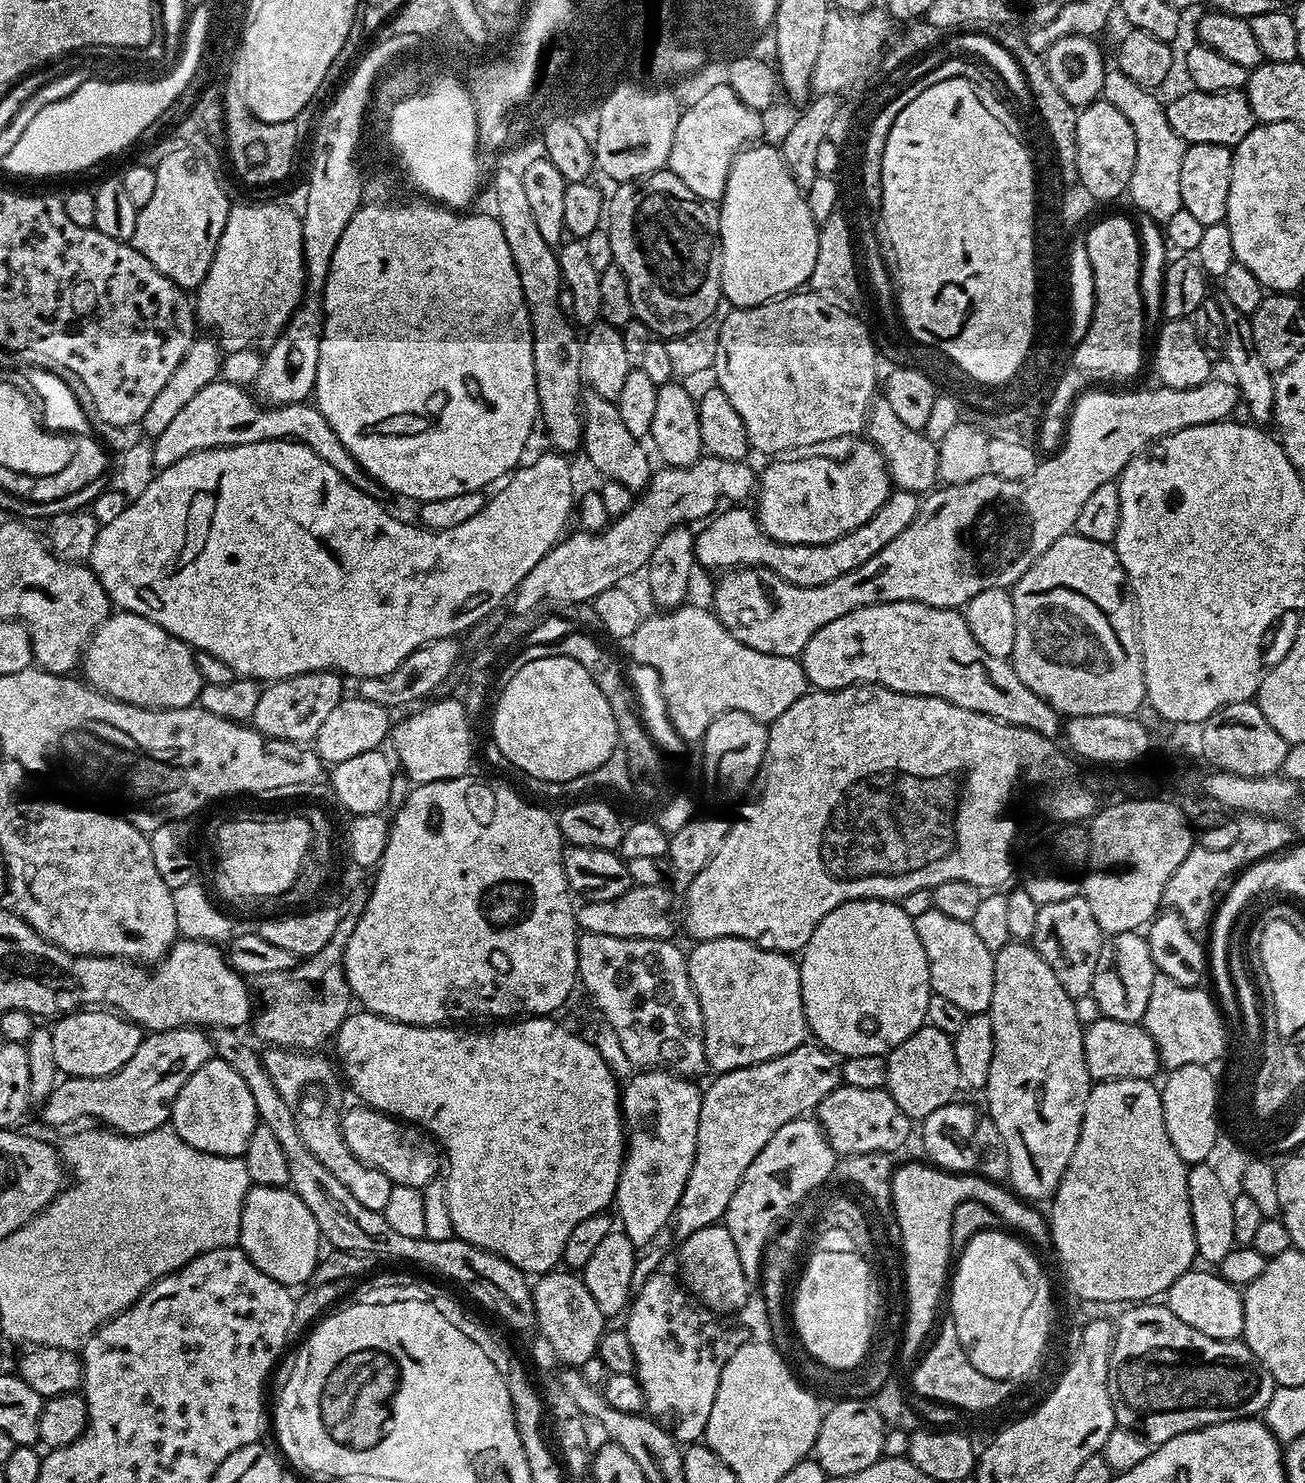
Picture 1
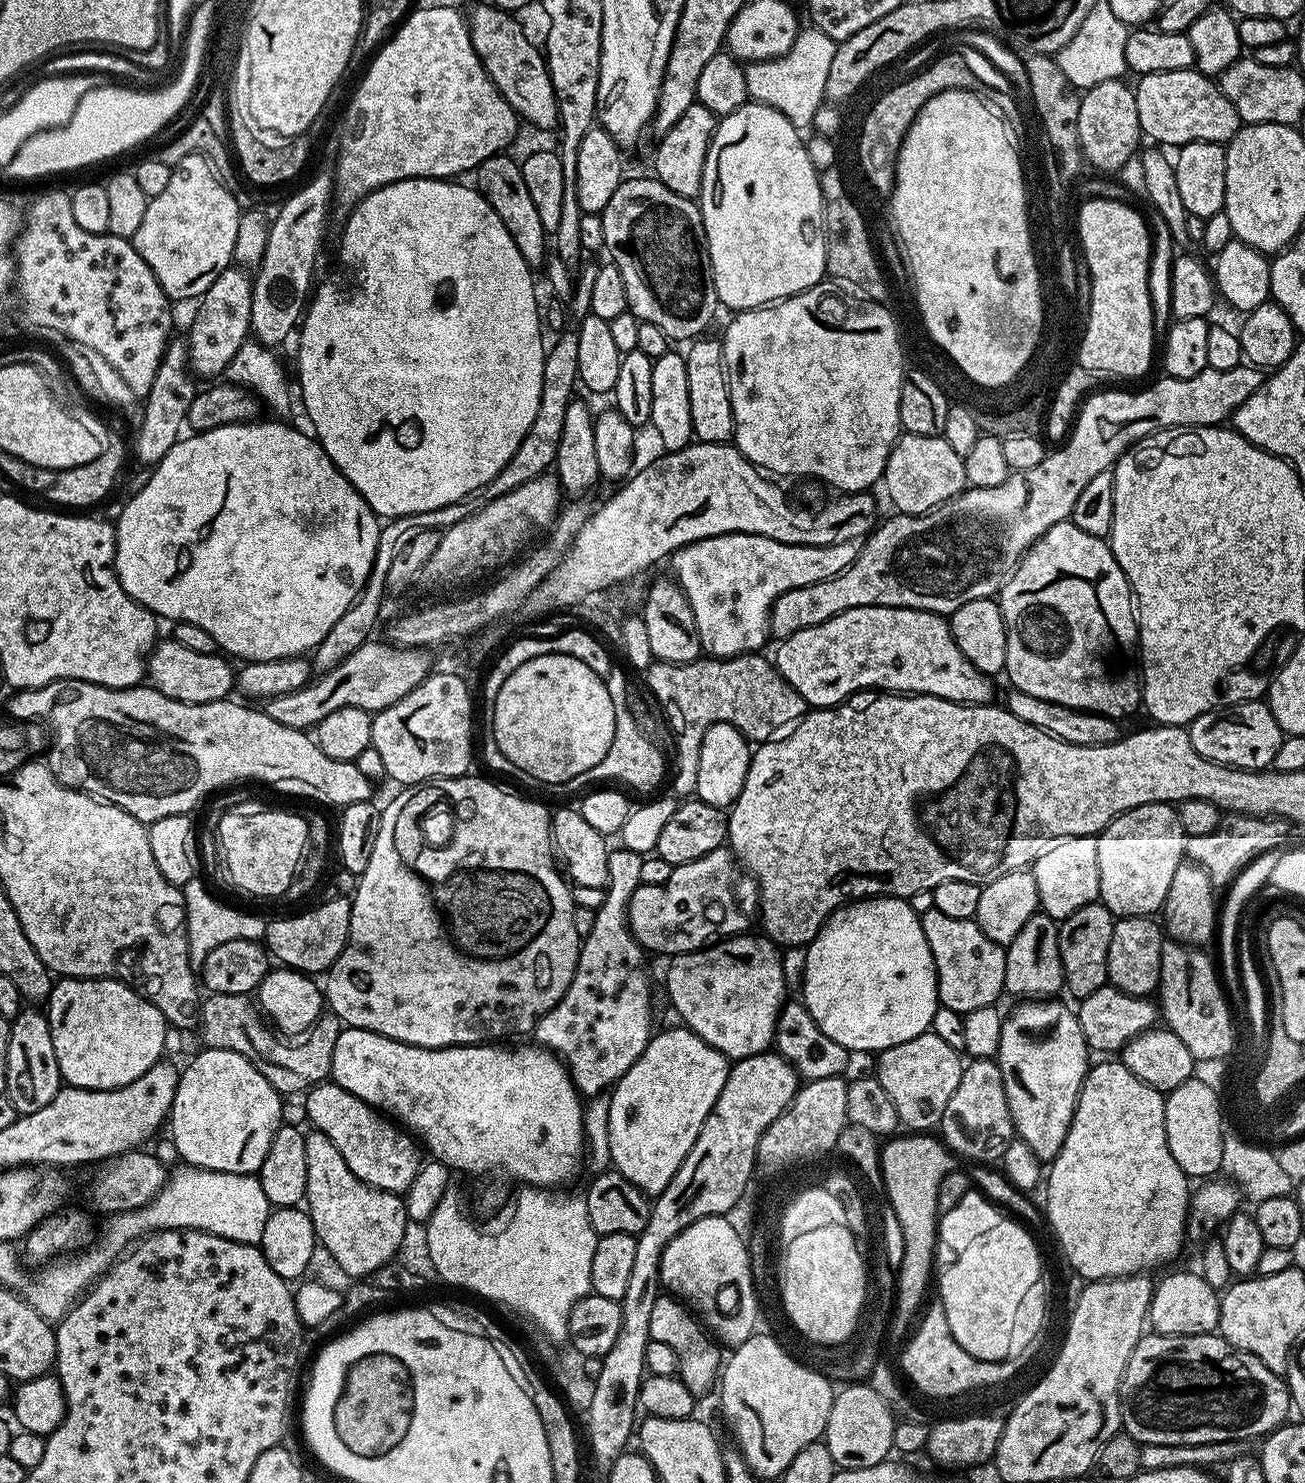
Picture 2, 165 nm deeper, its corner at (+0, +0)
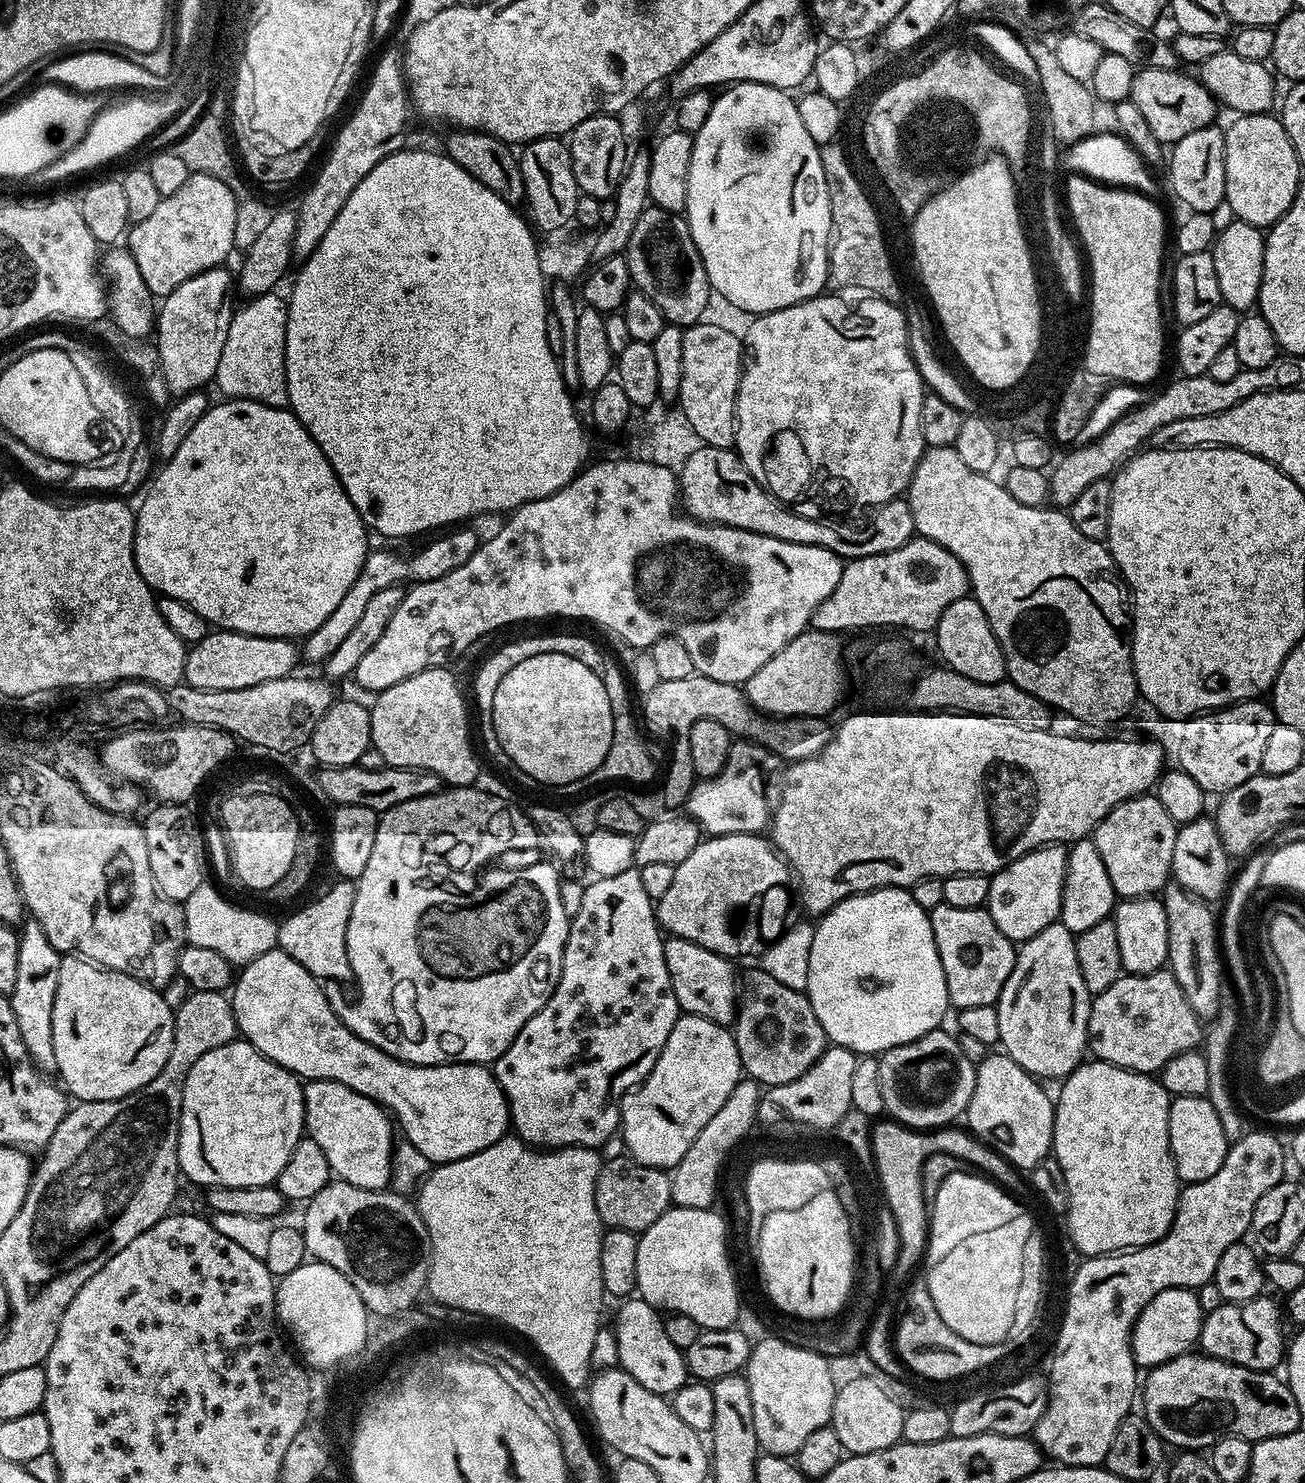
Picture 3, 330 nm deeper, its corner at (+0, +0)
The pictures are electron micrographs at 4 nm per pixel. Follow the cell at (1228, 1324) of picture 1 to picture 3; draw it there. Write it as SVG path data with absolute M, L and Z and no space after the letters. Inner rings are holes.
M1167 1288L1162 1290L1142 1310L1132 1327L1132 1356L1141 1369L1156 1368L1174 1358L1185 1355L1188 1348L1200 1338L1202 1311L1197 1293L1191 1288Z

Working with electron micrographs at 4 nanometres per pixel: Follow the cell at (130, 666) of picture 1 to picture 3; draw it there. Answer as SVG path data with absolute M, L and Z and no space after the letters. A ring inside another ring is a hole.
M212 630L209 631L206 638L202 638L202 642L191 645L187 649L184 658L183 683L202 691L243 690L247 687L256 686L260 682L273 681L293 675L297 671L295 670L296 656L298 660L297 645L291 640L251 636L250 634L242 634L241 632Z

